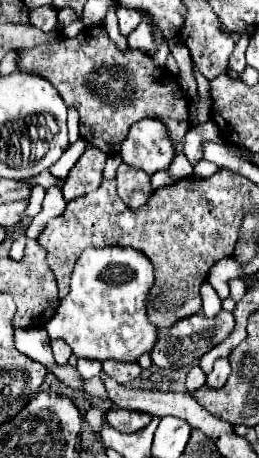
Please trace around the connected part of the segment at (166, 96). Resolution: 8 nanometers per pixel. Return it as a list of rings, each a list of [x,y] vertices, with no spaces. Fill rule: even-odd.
[[[87,28],[75,38],[59,38],[55,42],[35,46],[31,50],[19,50],[19,70],[37,74],[49,80],[57,88],[63,102],[67,106],[77,108],[81,116],[81,122],[79,122],[81,138],[95,144],[107,154],[117,154],[121,150],[123,140],[127,138],[129,126],[133,126],[135,122],[143,118],[159,118],[161,122],[165,122],[173,142],[181,142],[185,132],[191,126],[189,124],[189,98],[181,92],[177,80],[171,74],[167,74],[167,70],[159,68],[153,62],[153,58],[141,50],[130,49],[125,53],[121,52],[108,36],[91,38],[91,30]]]

